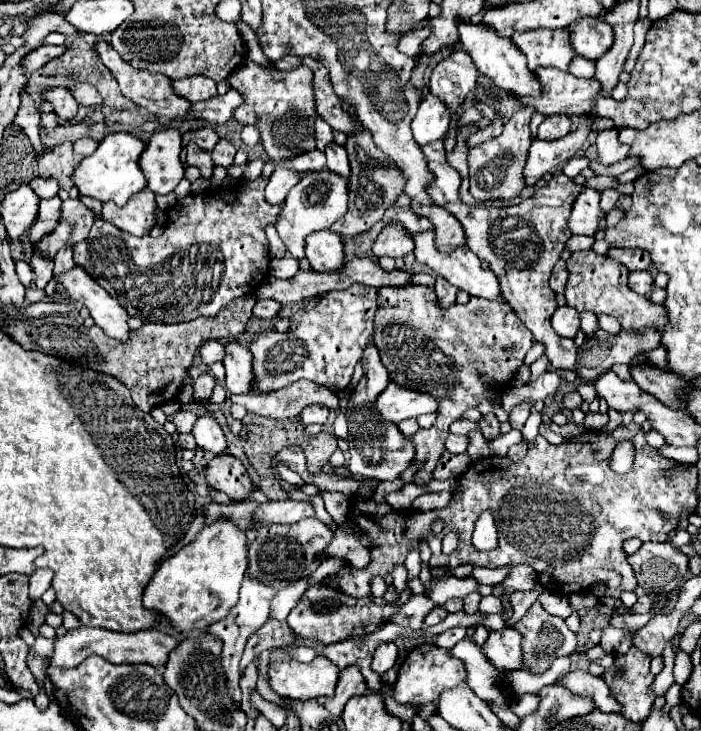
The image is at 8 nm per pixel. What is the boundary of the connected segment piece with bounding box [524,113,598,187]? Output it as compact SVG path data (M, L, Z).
M594 113L584 115L578 129L568 133L566 137L560 137L556 141L542 141L536 139L530 147L528 161L524 167L524 185L534 187L538 181L542 181L548 173L558 171L566 161L570 161L576 151L584 145L588 135L592 133L592 123L598 117Z

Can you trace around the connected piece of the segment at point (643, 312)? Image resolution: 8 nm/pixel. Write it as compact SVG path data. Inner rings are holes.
M576 251L566 261L566 269L570 273L566 285L566 299L568 305L576 311L592 311L592 313L606 313L620 321L622 329L642 329L646 325L658 325L660 331L668 323L668 315L664 305L656 305L646 297L628 289L628 269L618 261L612 261L604 255L596 255L594 251Z

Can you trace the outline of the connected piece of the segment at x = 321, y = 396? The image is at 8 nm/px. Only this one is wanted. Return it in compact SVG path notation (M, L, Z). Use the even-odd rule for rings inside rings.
M296 381L272 393L230 395L230 401L244 405L248 411L254 411L256 415L264 415L272 419L296 417L310 403L320 403L320 405L326 405L328 409L338 409L336 393L312 381Z

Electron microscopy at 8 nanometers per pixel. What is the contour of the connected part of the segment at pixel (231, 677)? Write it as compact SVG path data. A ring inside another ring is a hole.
M246 575L244 577L244 583L242 583L242 589L240 589L240 601L238 605L232 609L232 613L228 613L226 619L222 621L216 621L208 627L208 631L212 635L218 635L224 643L222 647L222 667L224 667L224 673L226 673L226 679L228 679L228 693L230 697L240 703L240 697L242 697L242 691L238 687L240 683L240 657L242 657L242 651L246 647L246 641L250 639L252 633L256 633L268 619L270 619L270 601L274 599L276 591L270 587L270 585L264 585L262 581L256 581L256 577L250 577Z

